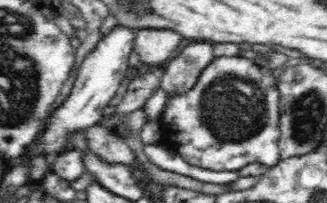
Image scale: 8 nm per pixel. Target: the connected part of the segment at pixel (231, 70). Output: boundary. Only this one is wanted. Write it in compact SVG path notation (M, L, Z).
M220 55L199 71L191 86L167 96L158 119L161 134L159 142L179 153L186 163L210 171L240 170L252 162L276 165L280 155L281 113L278 78L272 75L266 64L248 57Z

